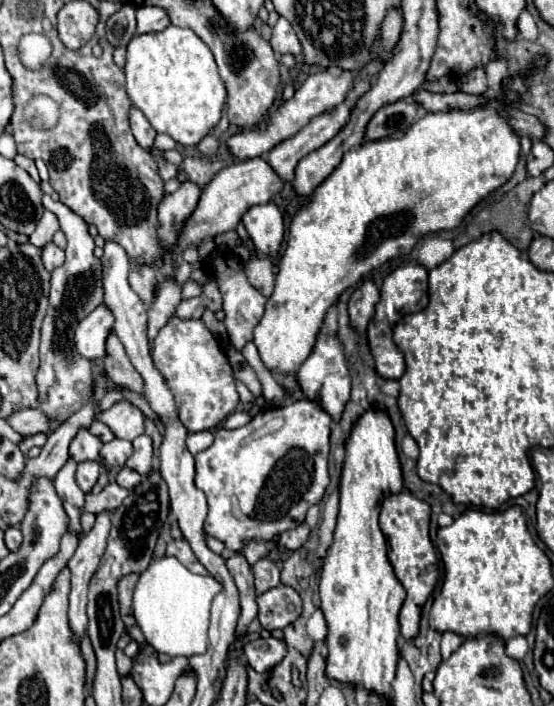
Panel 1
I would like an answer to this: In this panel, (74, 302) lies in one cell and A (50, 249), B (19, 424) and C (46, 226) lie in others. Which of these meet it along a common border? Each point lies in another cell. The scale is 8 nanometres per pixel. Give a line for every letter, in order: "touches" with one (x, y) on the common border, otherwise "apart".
A: touches (63, 260)
B: touches (44, 413)
C: touches (55, 217)

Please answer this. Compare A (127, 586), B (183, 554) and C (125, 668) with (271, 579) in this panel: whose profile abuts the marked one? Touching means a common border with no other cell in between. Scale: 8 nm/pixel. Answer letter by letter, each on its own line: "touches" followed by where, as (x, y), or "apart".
A: apart
B: apart
C: apart

